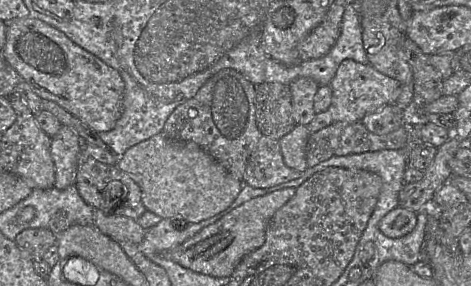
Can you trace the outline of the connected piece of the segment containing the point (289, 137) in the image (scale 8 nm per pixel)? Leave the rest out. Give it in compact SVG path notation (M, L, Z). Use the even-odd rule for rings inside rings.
M296 124L291 132L278 140L284 163L298 172L304 172L308 168L306 146L309 135L306 126Z

